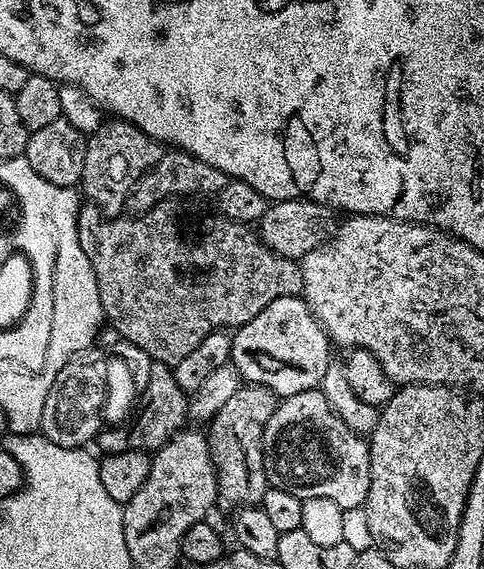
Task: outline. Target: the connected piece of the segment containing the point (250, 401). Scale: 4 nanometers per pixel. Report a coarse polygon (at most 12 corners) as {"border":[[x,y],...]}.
{"border":[[244,383],[207,426],[216,505],[259,506],[277,404]]}

